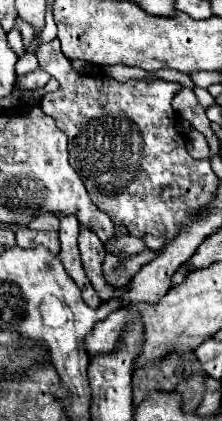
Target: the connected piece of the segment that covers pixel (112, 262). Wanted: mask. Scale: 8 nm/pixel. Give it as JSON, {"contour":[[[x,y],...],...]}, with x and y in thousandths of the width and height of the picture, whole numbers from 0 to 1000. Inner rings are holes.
{"contour":[[[649,594],[622,608],[568,608],[568,613],[486,603],[459,627],[468,660],[486,660],[486,675],[505,675],[514,684],[559,684],[586,670],[586,656],[604,656],[622,637],[640,637],[685,613],[703,613],[703,603],[712,599],[685,599],[685,594]]]}

